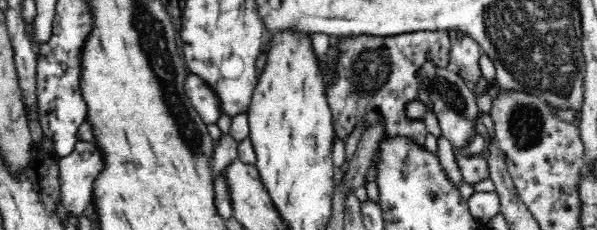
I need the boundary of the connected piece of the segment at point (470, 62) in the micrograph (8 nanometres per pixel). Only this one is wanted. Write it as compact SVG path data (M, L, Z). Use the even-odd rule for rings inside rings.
M456 30L456 38L452 40L449 50L449 60L453 69L469 83L470 86L480 80L481 72L478 60L482 50L473 36Z

